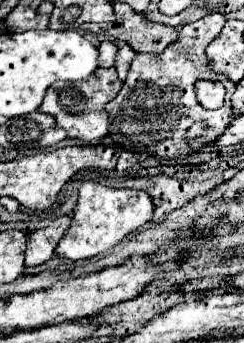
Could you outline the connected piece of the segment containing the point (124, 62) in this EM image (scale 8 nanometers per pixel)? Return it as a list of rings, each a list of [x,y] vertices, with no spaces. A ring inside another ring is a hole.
[[[123,45],[123,47],[117,51],[117,55],[115,55],[115,69],[117,69],[117,75],[119,75],[121,81],[125,81],[133,57],[135,57],[135,51],[133,51],[129,45]]]

